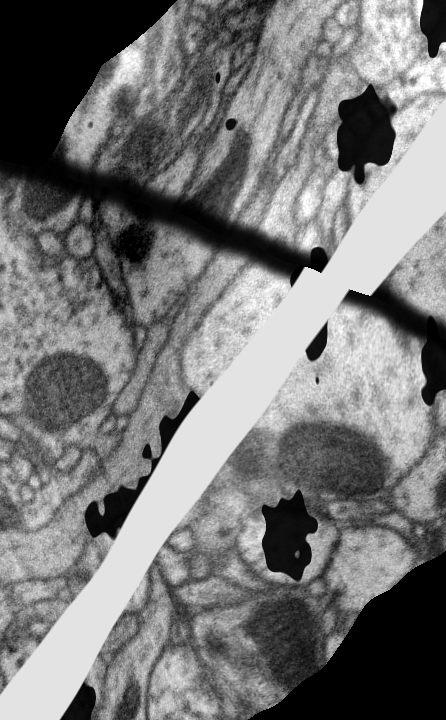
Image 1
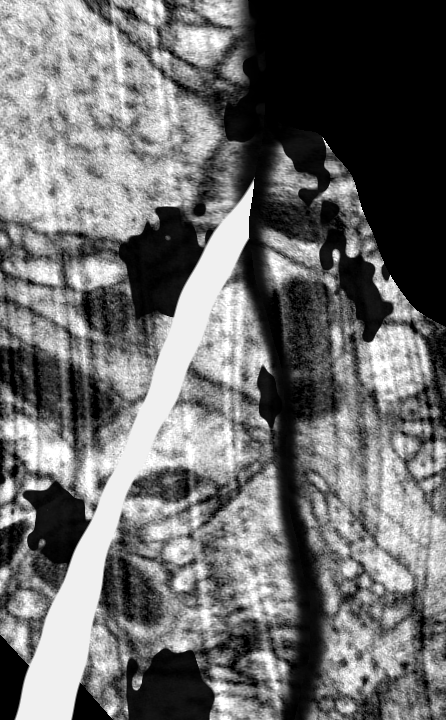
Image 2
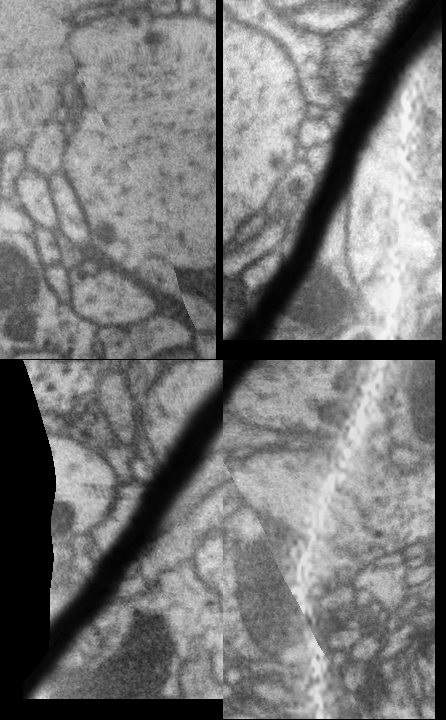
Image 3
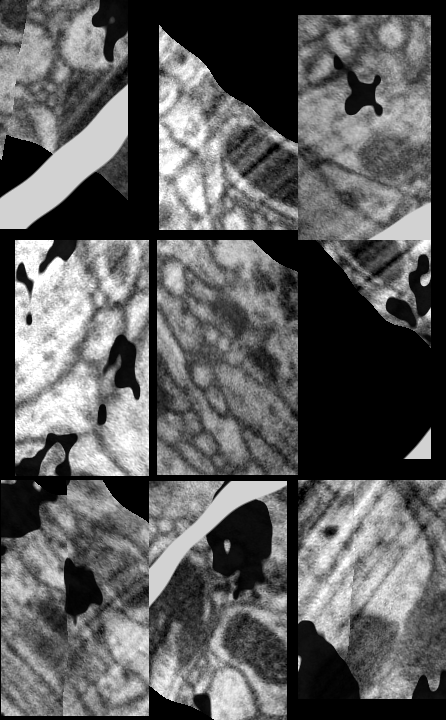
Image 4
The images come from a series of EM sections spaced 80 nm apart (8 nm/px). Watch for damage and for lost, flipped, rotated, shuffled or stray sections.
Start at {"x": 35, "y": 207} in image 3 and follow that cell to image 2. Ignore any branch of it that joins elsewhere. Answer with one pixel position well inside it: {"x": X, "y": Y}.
{"x": 198, "y": 45}

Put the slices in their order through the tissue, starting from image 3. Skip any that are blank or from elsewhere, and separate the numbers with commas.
3, 1, 2, 4

